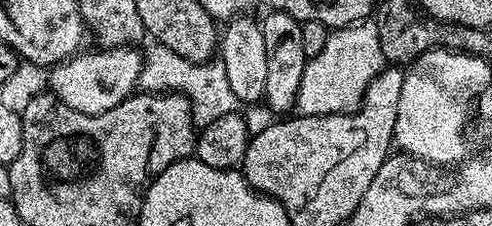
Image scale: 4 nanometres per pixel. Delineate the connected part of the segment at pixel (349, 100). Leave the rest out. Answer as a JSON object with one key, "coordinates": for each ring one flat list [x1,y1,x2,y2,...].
{"coordinates":[[369,19,345,29,331,30,326,47,308,58,298,87,295,112,301,117,324,117,328,113,354,113,364,102,372,80,386,67,375,20]]}

